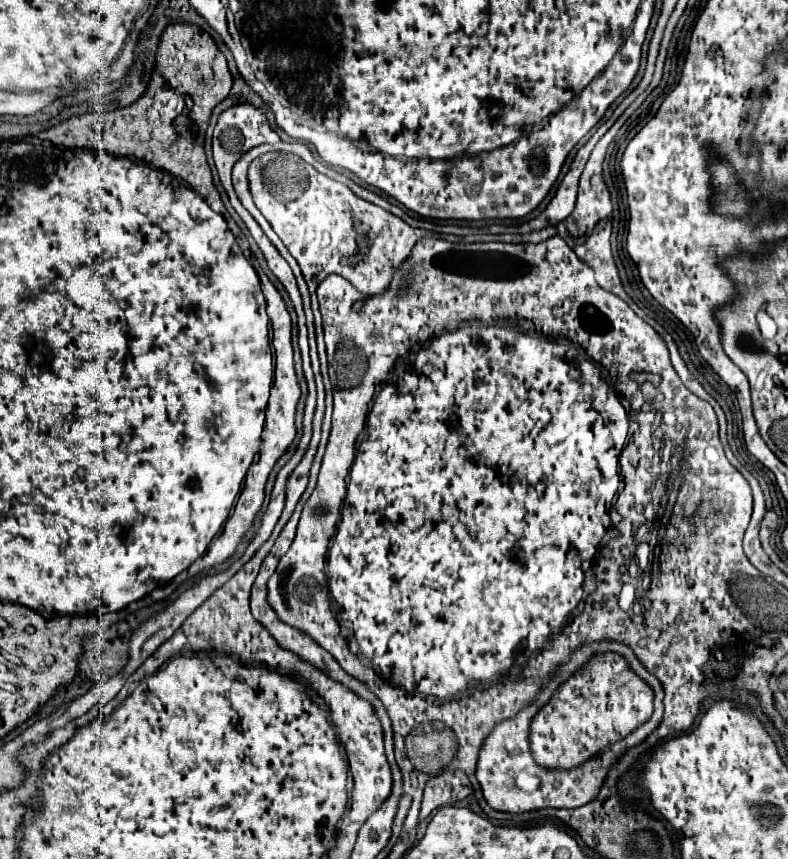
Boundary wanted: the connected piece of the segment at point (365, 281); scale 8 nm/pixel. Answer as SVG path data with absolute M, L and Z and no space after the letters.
M268 152L264 156L254 158L248 168L248 184L250 184L250 192L252 192L256 208L270 222L270 226L280 236L280 240L284 242L288 252L296 258L296 262L302 270L302 276L308 284L312 302L314 302L314 316L316 316L316 286L326 276L340 274L342 278L352 282L354 288L358 292L362 292L364 296L384 294L392 282L394 270L410 256L418 238L430 236L430 232L412 228L402 218L358 198L346 186L320 174L316 168L312 168L308 162L304 162L296 154Z

